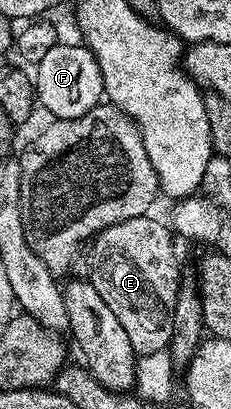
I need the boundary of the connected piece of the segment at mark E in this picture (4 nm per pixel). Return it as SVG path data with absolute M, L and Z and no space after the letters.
M153 216L132 218L114 226L106 226L91 242L91 253L97 261L92 279L95 292L99 292L107 308L115 312L119 324L123 324L127 337L131 339L131 348L138 356L165 350L172 340L179 281L177 282L177 254L173 251L174 235L166 223L165 226L156 222Z

